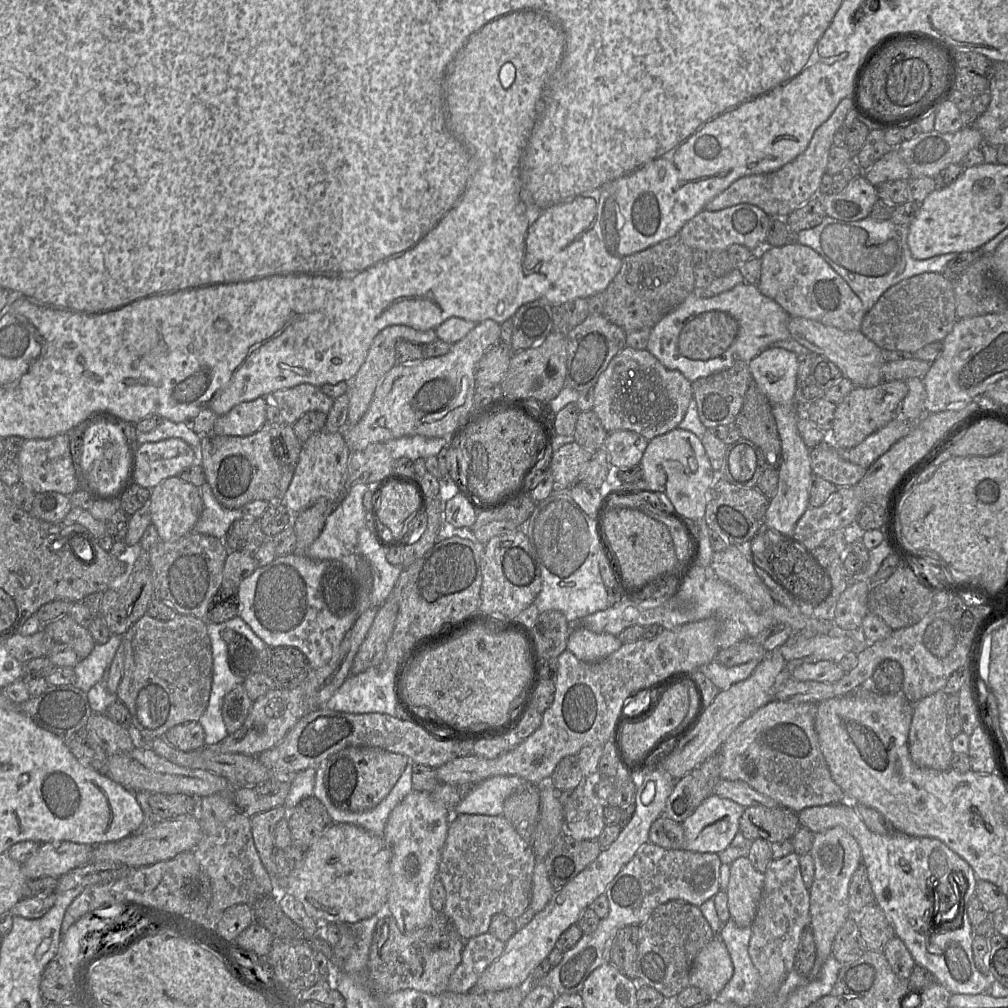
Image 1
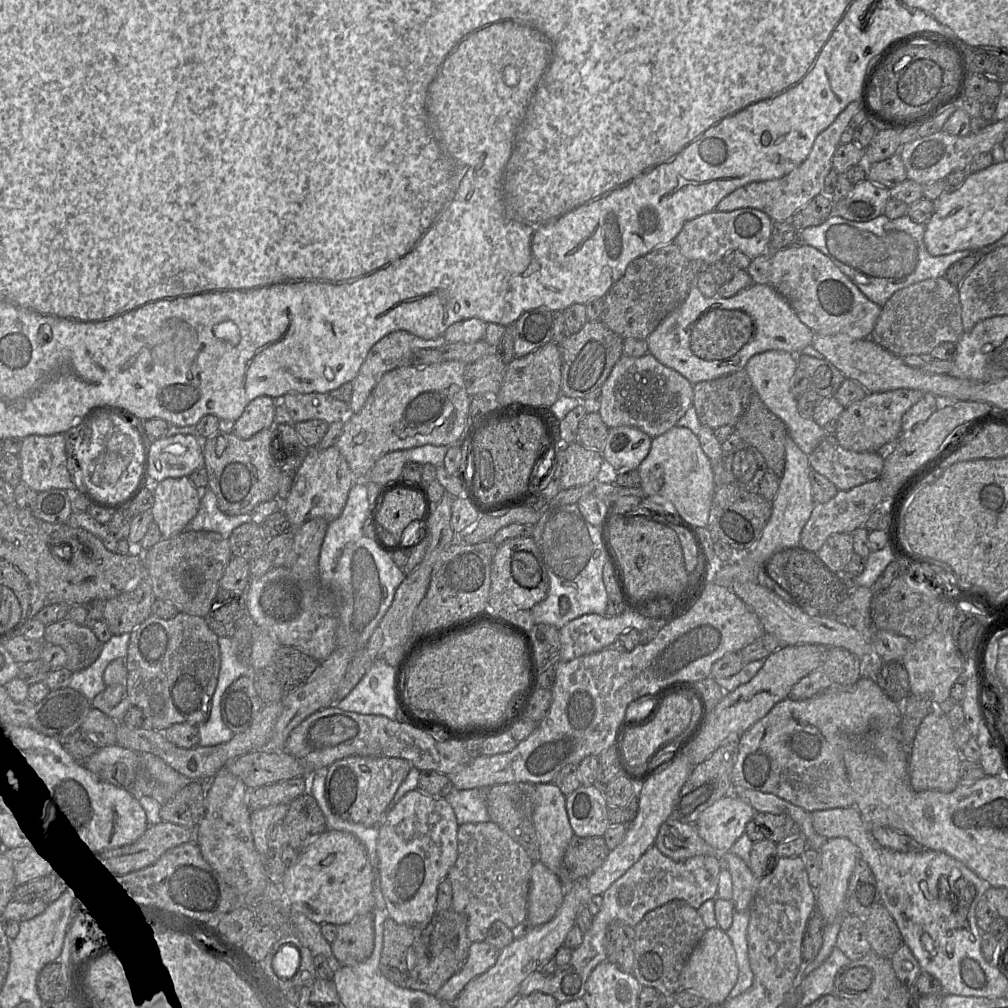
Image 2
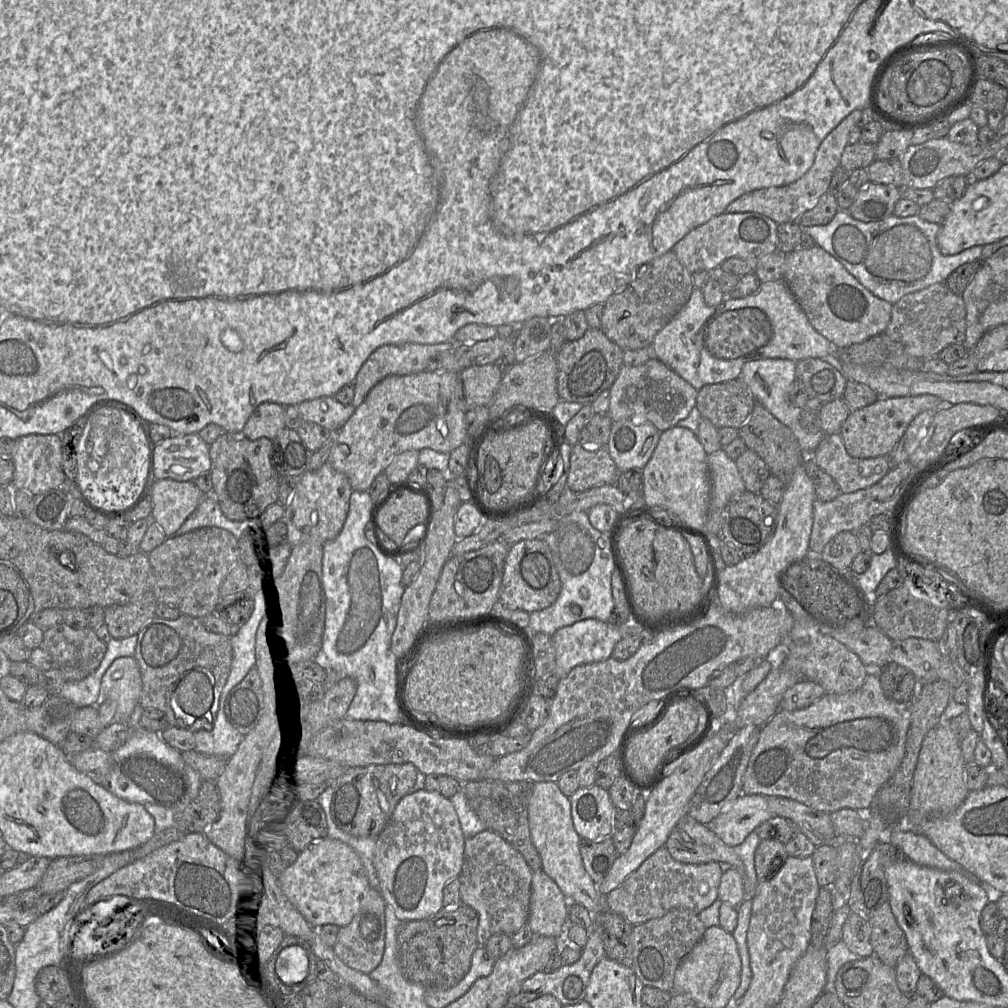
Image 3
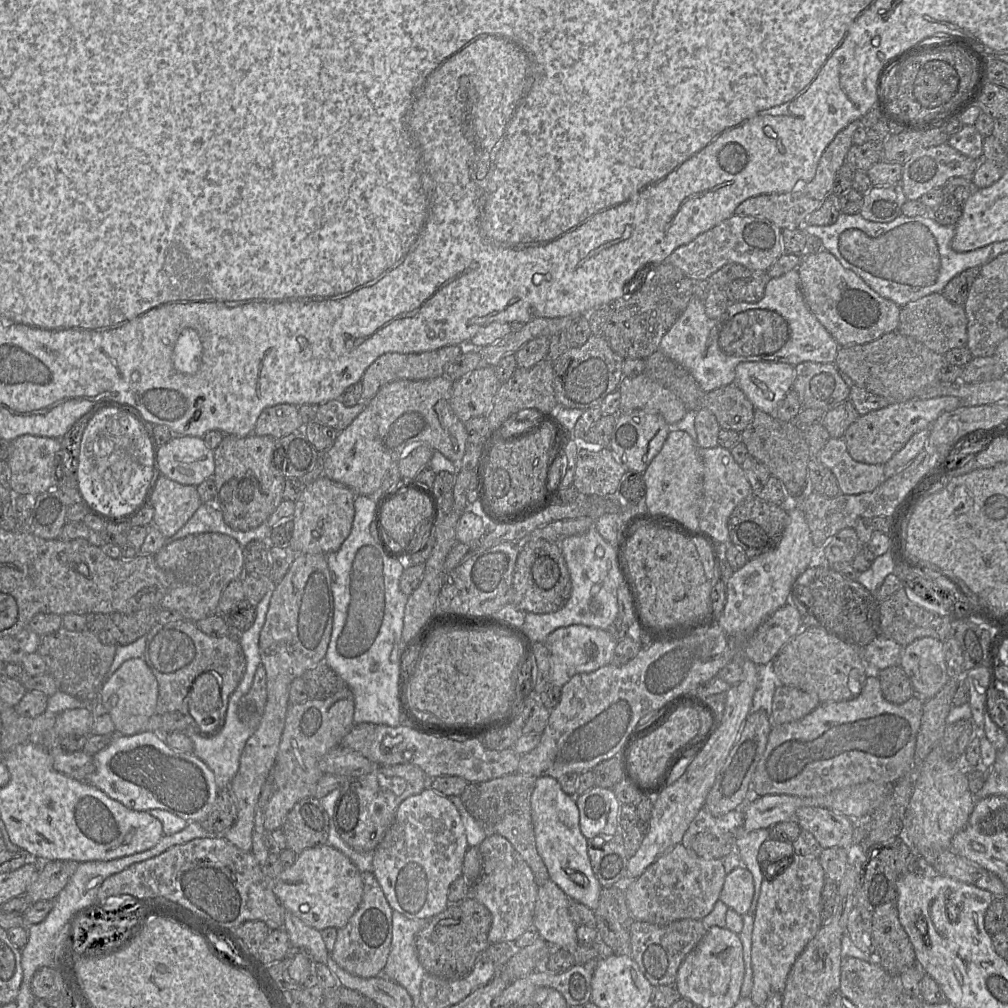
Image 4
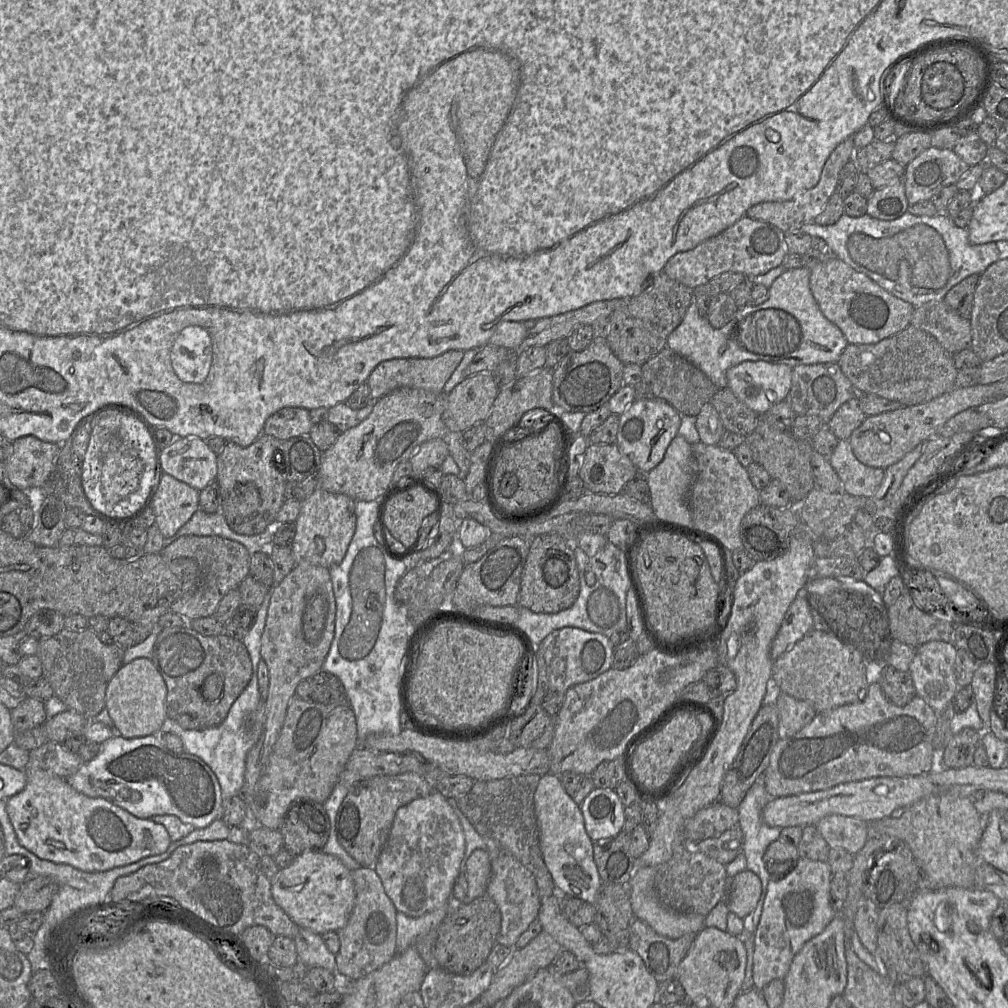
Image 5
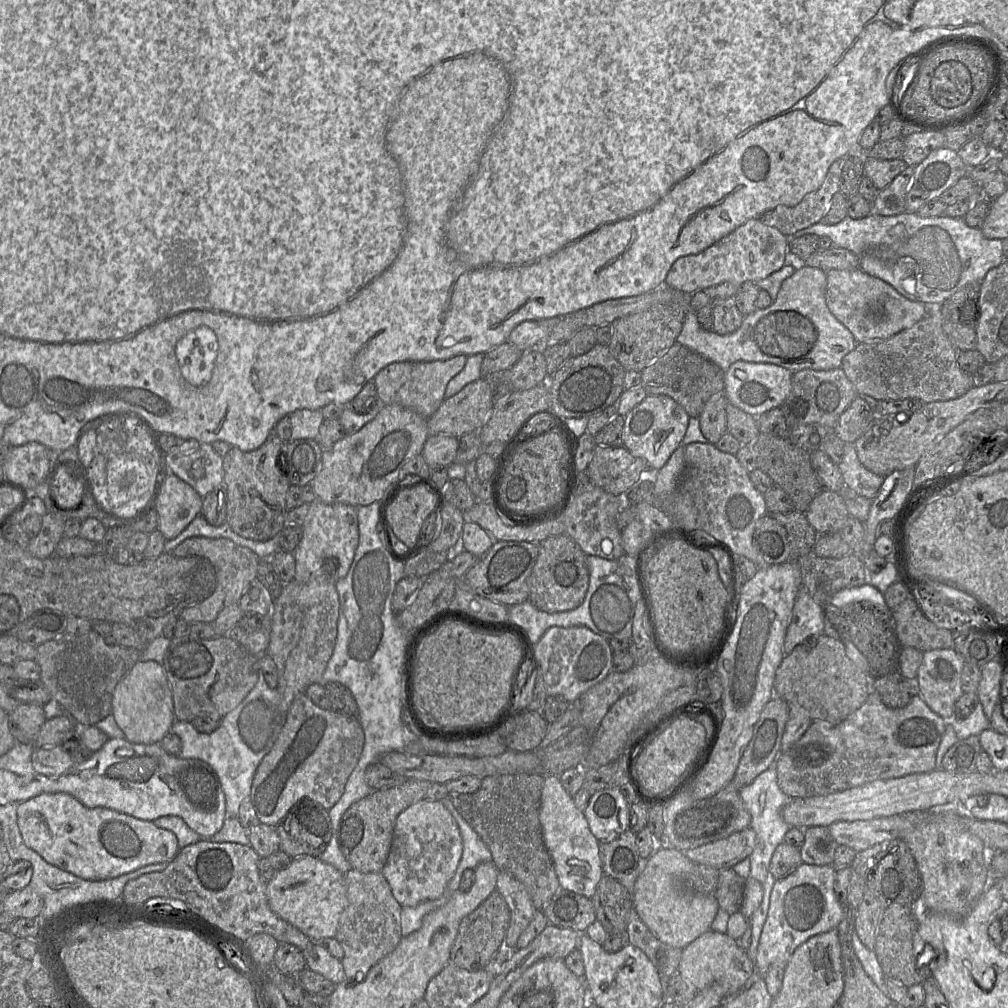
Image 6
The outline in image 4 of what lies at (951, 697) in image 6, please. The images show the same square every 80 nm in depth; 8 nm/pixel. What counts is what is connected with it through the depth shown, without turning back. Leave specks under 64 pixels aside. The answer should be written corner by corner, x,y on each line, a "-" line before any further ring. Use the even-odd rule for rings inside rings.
932,637
916,639
903,647
900,666
911,681
914,696
922,701
933,698
950,679
944,641

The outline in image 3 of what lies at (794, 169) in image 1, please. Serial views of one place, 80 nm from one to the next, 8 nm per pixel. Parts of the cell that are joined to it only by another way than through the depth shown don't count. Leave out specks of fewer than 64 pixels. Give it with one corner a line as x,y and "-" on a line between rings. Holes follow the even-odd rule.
852,111
824,138
817,149
812,166
802,177
784,186
767,187
747,192
733,200
725,212
757,212
771,218
777,224
798,223
799,217
812,209
821,196
828,192
832,175
835,169
840,166
843,150
849,144
849,133
860,119
861,111

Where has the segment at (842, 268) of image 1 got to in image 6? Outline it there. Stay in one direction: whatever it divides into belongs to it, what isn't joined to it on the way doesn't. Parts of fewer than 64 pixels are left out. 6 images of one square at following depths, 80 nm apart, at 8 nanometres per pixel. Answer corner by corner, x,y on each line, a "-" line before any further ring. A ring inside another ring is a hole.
904,212
895,216
875,213
853,219
846,216
837,224
815,223
797,231
800,236
811,232
828,237
833,247
847,249
859,258
859,269
890,284
897,292
911,301
921,302
928,308
938,308
955,292
972,282
982,282
987,272
1004,261
1002,241
986,238
980,228
969,227
963,218
952,218
945,214
934,217
920,217
916,213

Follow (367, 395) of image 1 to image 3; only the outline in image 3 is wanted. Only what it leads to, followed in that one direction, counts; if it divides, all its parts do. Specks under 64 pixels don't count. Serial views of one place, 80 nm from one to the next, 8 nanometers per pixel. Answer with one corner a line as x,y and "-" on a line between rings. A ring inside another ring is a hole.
450,340
438,344
419,344
419,343
406,343
402,345
388,344
377,348
368,357
368,359
365,361
365,363
362,365
362,367
357,373
357,376
354,380
355,394
354,394
352,405
355,408
358,408
362,404
362,402
366,399
370,390
381,380
383,380
385,377
392,376
392,375
409,375
409,374
414,374
414,373
419,373
419,372
429,370
428,366
432,358
434,358
436,355
438,355
441,352
453,351
453,349
455,355
455,346
456,343
453,340

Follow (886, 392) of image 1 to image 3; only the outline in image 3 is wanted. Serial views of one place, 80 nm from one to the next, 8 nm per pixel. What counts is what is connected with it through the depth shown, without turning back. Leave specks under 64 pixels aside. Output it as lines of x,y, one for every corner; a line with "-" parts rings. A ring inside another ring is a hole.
930,394
879,398
868,406
852,410
839,434
847,453
852,457
864,459
889,456
909,424
919,413
927,410
936,411
941,408
943,408
943,400

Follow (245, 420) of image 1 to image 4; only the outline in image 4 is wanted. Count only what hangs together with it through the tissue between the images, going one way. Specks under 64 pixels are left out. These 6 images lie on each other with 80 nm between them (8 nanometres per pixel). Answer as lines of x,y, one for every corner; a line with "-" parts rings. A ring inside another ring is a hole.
284,403
265,408
257,419
253,434
279,439
302,428
298,407

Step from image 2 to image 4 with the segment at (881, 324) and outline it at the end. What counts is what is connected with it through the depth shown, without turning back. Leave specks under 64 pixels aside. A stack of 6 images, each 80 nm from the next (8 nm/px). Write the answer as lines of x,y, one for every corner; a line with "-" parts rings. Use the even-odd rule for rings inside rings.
932,293
901,307
897,330
900,334
914,338
935,353
944,355
947,351
965,347
968,341
967,316
964,306
947,300
942,293

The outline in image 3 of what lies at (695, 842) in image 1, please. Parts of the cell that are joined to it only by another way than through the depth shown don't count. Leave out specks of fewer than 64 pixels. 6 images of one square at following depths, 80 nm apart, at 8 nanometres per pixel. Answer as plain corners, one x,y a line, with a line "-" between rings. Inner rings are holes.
741,794
706,826
725,844
735,847
773,816
765,796

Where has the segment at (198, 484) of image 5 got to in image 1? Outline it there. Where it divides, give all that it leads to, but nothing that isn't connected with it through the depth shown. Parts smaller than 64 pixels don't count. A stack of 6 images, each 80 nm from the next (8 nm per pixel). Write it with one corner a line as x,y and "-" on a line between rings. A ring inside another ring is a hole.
180,438
144,442
137,445
134,454
134,481
152,489
195,463
198,463
195,452

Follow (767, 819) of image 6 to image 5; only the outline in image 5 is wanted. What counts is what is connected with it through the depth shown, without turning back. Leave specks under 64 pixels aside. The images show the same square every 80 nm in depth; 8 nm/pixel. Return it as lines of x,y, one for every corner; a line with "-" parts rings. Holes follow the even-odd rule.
762,773
756,778
753,785
749,788
744,799
741,801
740,805
737,808
739,814
738,827
741,829
744,835
742,853
746,857
746,868
747,870
755,873
762,883
762,894
760,896
756,908
751,914
742,919
744,924
743,929
751,933
750,937
752,937
753,940
755,930
760,921
761,913
763,910
763,903
767,892
768,883
770,880
774,880
771,874
769,874
769,872
766,869
763,856
769,844
779,839
779,835
781,832
780,827
773,827
767,825
763,820
762,816
764,806
773,798
774,797
771,796
765,788
765,776
764,773

